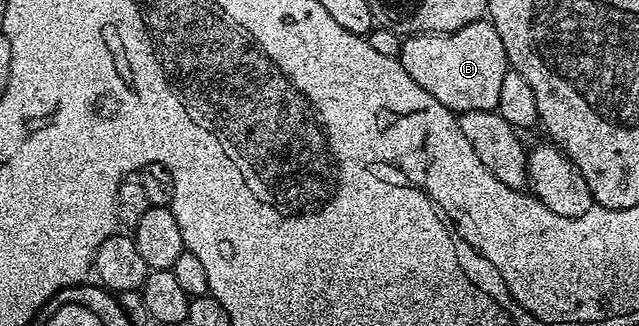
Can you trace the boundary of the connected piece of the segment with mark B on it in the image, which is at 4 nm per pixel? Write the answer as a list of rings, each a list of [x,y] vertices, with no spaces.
[[[480,20],[473,24],[465,24],[465,28],[457,28],[452,34],[412,34],[403,38],[403,47],[398,56],[399,63],[445,108],[454,110],[456,115],[474,110],[493,110],[501,97],[501,83],[505,80],[507,71],[507,57],[505,44],[501,44],[501,36],[497,36],[497,28],[490,20]]]

